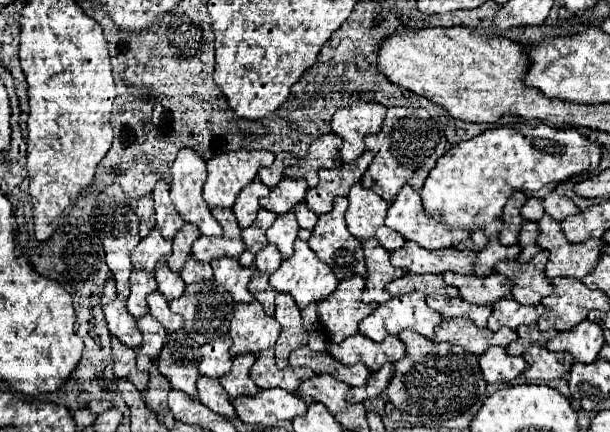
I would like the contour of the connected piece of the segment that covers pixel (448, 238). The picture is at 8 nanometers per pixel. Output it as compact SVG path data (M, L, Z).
M403 186L397 194L395 202L389 206L385 224L391 230L397 230L405 240L417 242L427 250L451 248L453 244L471 238L467 230L447 230L443 224L431 220L419 194L411 186Z

